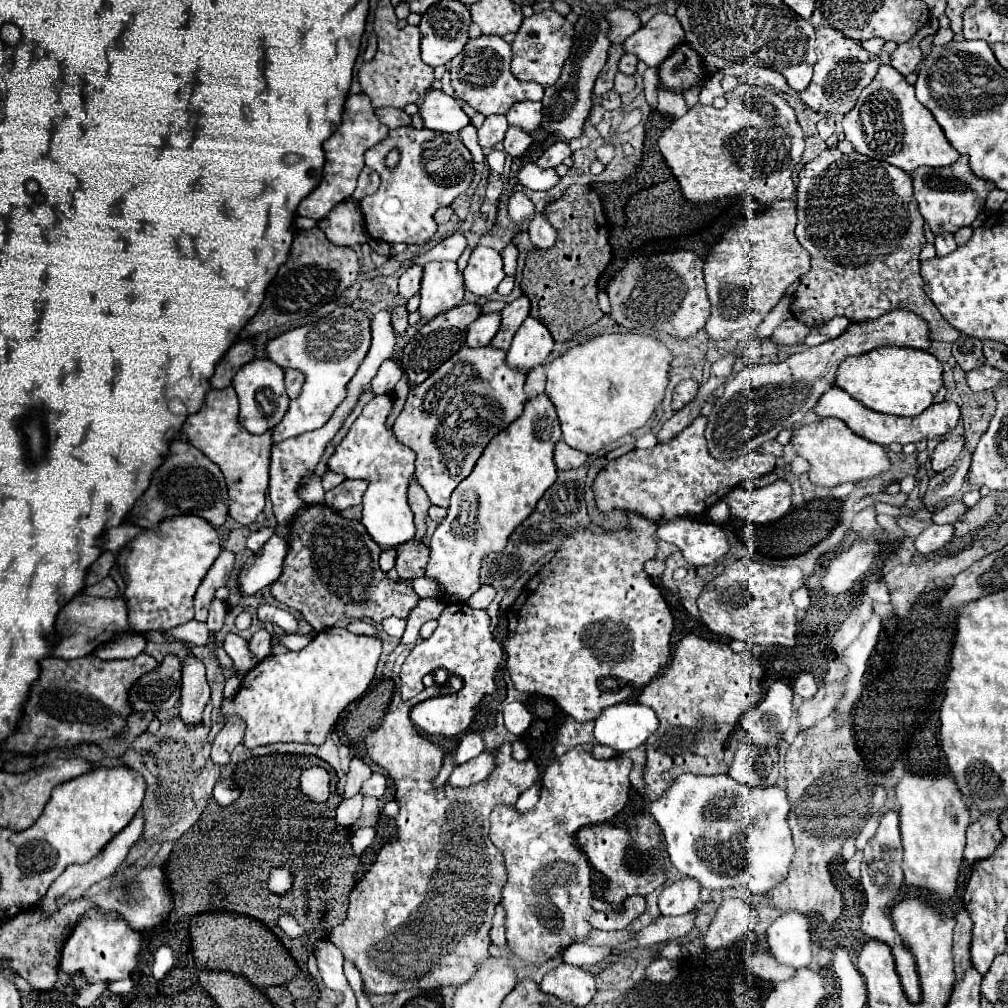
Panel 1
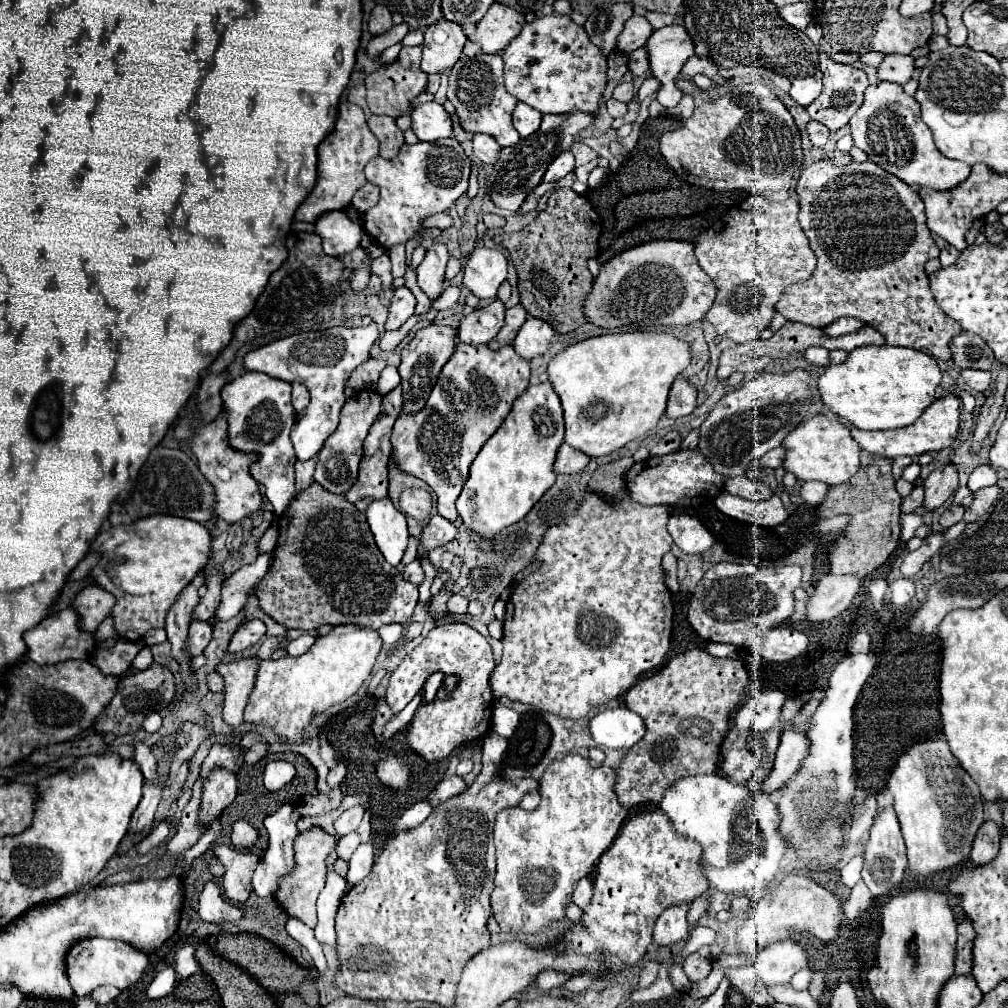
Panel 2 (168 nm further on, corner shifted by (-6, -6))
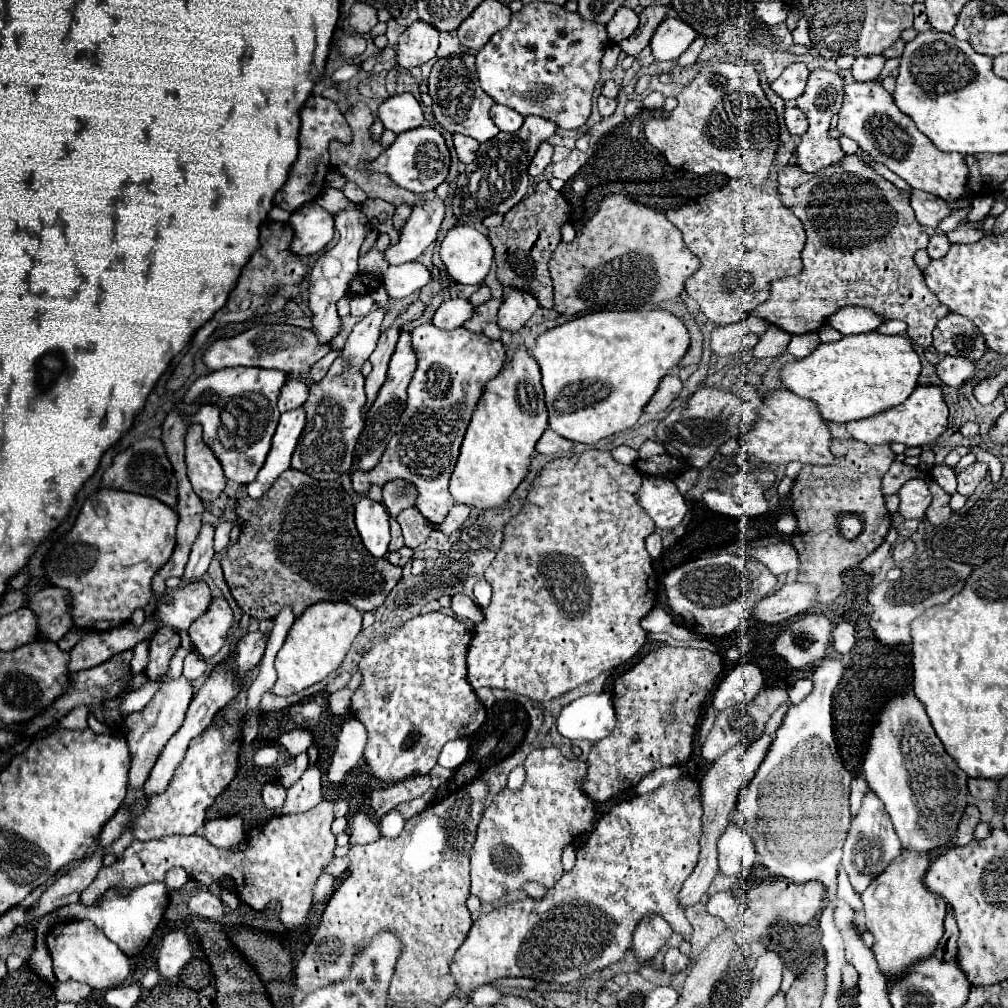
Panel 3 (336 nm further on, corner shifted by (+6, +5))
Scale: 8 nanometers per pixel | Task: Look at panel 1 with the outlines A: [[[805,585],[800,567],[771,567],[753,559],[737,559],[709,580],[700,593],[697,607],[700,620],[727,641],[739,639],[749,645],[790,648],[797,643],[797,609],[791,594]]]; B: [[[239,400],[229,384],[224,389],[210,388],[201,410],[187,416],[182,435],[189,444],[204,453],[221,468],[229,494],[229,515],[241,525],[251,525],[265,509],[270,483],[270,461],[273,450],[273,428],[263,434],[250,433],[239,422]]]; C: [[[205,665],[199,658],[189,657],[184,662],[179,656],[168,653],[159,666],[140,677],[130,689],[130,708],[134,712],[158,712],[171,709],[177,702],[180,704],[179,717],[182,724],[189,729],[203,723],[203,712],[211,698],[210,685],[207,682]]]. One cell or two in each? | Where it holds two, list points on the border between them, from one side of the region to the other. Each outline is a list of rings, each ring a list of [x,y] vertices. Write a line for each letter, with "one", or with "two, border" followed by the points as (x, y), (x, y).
A: one
B: one
C: two, border (182, 662), (181, 681), (180, 700)

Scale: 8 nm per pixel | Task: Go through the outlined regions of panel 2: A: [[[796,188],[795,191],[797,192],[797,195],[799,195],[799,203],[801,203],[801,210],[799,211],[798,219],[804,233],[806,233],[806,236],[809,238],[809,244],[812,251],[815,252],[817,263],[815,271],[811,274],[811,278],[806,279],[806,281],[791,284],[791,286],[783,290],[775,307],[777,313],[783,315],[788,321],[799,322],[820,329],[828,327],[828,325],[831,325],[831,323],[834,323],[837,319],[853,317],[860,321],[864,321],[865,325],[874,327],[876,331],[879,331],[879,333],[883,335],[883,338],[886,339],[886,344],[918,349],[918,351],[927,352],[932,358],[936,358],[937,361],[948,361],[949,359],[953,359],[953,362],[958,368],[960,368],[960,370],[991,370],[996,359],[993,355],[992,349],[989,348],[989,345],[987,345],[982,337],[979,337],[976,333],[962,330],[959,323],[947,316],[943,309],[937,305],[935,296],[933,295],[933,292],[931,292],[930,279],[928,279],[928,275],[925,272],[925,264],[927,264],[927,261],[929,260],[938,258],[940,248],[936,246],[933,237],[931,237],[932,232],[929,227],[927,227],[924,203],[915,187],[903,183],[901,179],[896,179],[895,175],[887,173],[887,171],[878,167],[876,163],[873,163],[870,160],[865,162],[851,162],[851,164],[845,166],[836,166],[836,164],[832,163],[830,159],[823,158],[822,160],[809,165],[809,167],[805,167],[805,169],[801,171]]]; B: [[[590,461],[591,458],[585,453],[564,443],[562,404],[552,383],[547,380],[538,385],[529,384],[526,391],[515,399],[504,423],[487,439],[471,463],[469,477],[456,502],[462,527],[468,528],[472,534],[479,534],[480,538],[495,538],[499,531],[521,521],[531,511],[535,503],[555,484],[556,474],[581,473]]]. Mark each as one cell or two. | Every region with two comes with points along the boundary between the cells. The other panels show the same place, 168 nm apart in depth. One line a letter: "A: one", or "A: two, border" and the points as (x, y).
A: two, border (962, 331), (959, 331), (952, 337), (947, 344), (952, 358)
B: two, border (563, 441), (557, 447), (554, 456), (553, 470), (556, 473)

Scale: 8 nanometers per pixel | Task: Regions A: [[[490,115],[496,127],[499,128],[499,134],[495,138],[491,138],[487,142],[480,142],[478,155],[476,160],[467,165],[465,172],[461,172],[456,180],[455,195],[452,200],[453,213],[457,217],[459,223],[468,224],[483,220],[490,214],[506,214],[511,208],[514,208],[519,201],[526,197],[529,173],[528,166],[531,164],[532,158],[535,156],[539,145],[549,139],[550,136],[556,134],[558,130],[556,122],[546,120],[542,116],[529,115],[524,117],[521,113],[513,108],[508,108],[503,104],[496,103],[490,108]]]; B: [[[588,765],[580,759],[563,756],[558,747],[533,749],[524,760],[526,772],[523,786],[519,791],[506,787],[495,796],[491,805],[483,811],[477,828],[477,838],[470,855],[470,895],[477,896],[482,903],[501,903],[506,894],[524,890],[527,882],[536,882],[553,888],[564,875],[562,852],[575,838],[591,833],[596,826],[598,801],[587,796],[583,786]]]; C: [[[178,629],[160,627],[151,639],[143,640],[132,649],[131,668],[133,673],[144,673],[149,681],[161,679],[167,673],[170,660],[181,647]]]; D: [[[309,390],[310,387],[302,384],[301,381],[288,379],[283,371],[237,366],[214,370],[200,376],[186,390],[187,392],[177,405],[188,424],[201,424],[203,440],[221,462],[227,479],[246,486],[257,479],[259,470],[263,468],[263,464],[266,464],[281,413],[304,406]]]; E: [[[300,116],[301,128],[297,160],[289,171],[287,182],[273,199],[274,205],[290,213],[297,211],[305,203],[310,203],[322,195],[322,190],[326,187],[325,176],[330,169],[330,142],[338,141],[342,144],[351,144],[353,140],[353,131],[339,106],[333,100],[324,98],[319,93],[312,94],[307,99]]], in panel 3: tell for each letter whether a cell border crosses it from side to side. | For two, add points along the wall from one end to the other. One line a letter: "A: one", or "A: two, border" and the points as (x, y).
A: two, border (524, 117), (522, 123), (514, 132), (500, 131)
B: one
C: two, border (150, 639), (147, 665), (144, 673)
D: two, border (287, 378), (278, 391), (277, 408), (280, 413)
E: one

